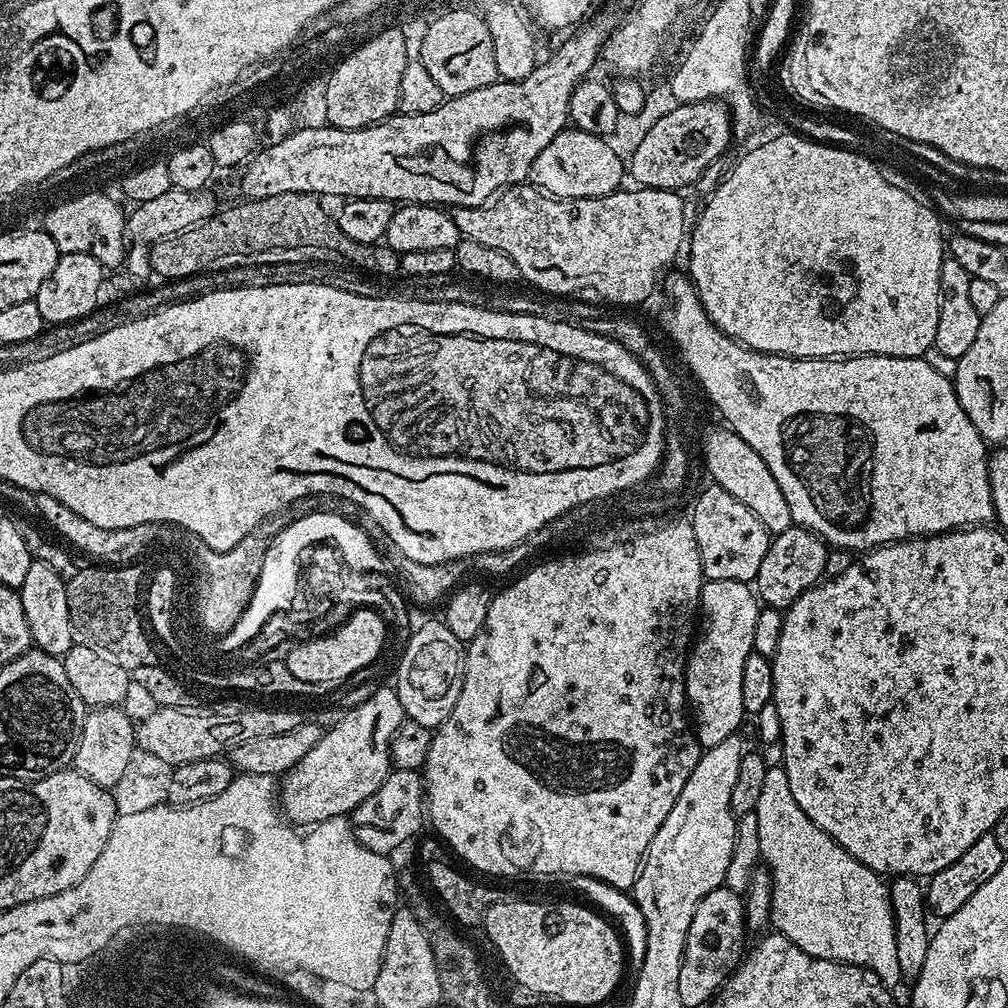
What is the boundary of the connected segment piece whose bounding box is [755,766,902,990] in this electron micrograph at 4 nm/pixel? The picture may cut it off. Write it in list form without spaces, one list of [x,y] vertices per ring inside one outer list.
[[[769,766],[766,770],[755,814],[758,818],[760,854],[767,871],[772,874],[771,927],[814,958],[859,964],[861,968],[871,970],[885,988],[895,989],[895,984],[902,980],[898,970],[896,923],[892,917],[890,888],[880,881],[883,880],[881,873],[858,862],[858,858],[849,854],[800,809],[798,802],[794,802],[794,794],[790,794],[790,778],[786,778],[783,766]]]

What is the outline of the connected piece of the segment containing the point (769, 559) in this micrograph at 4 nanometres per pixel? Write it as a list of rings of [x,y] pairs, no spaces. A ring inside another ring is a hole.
[[[793,526],[785,532],[775,533],[771,537],[766,558],[762,558],[762,566],[754,581],[759,599],[769,608],[788,609],[803,592],[821,583],[825,575],[824,567],[828,564],[828,552],[830,553],[829,545],[807,528]]]

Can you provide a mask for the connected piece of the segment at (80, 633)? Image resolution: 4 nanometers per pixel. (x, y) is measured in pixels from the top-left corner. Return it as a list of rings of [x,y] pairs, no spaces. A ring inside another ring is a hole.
[[[140,566],[92,567],[96,568],[77,567],[75,574],[66,582],[72,631],[79,643],[104,652],[129,670],[143,664],[157,663],[158,656],[148,641],[150,632],[142,615],[140,583],[144,580],[143,570]]]

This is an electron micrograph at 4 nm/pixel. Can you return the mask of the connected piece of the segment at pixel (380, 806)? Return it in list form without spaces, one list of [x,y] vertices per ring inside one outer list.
[[[401,768],[389,771],[382,786],[350,813],[350,823],[358,842],[372,852],[389,854],[406,838],[415,837],[419,828],[426,824],[426,797],[421,773]]]

